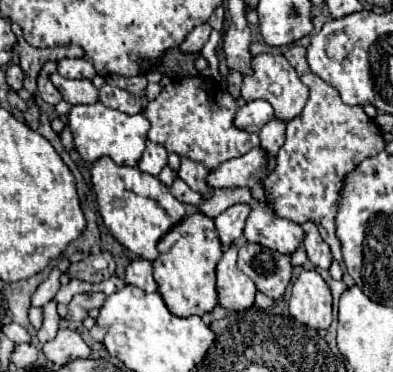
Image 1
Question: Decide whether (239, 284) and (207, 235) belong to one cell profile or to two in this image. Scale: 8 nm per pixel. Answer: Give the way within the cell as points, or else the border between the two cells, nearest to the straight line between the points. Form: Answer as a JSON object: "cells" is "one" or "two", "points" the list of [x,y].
{"cells":"two","points":[[218,304],[216,290],[216,268],[217,263],[221,260],[222,254],[224,253],[224,249]]}

